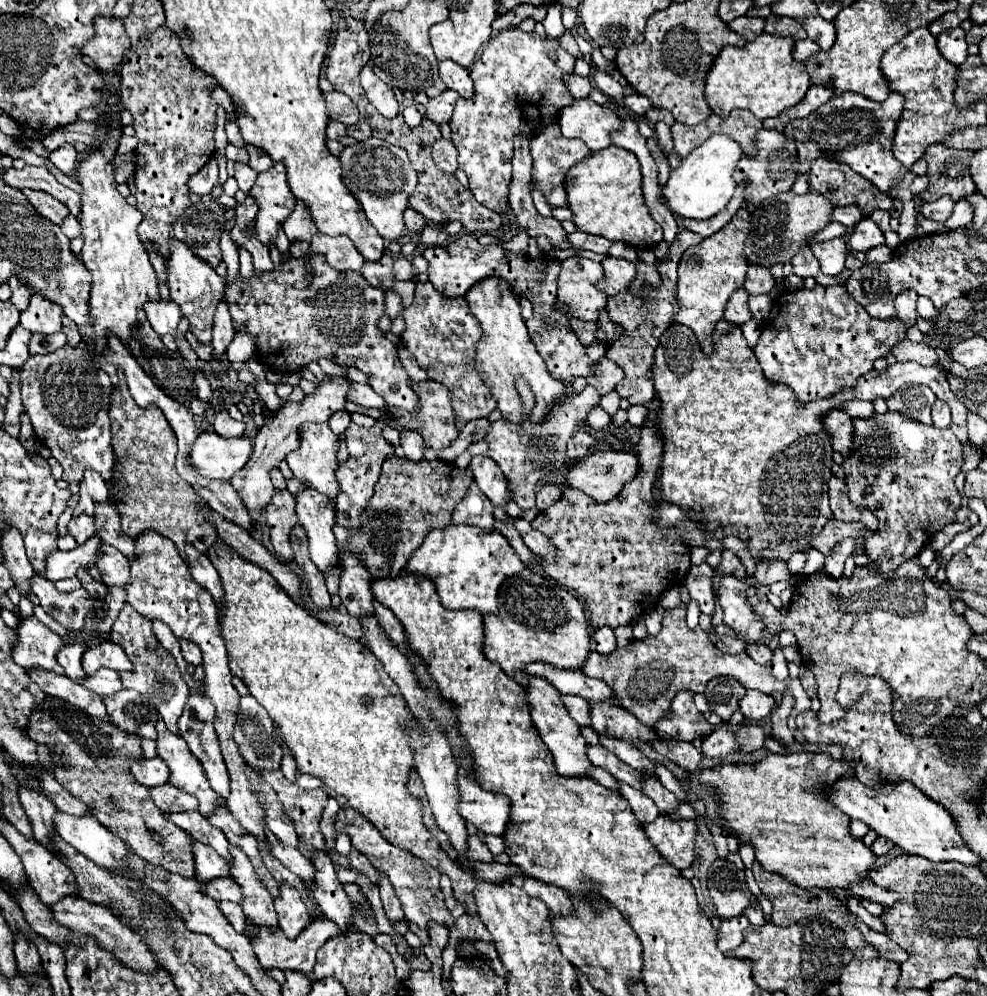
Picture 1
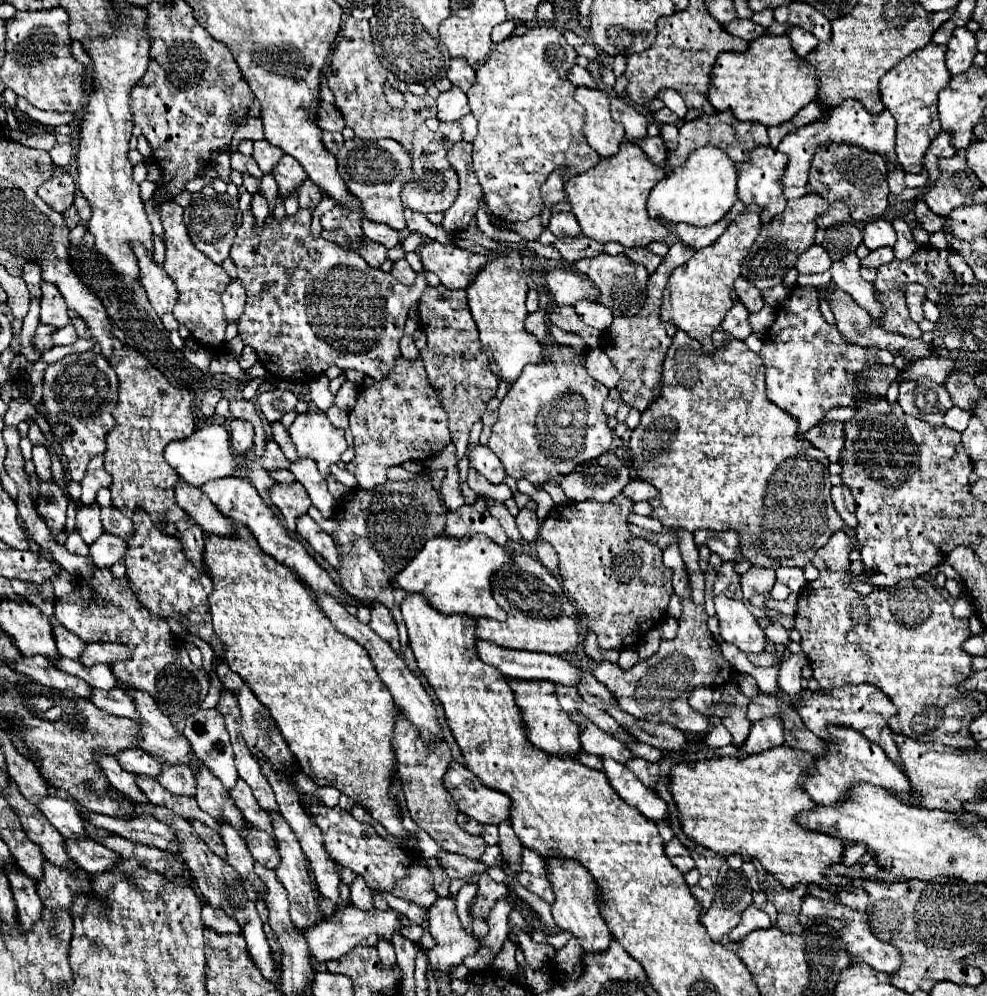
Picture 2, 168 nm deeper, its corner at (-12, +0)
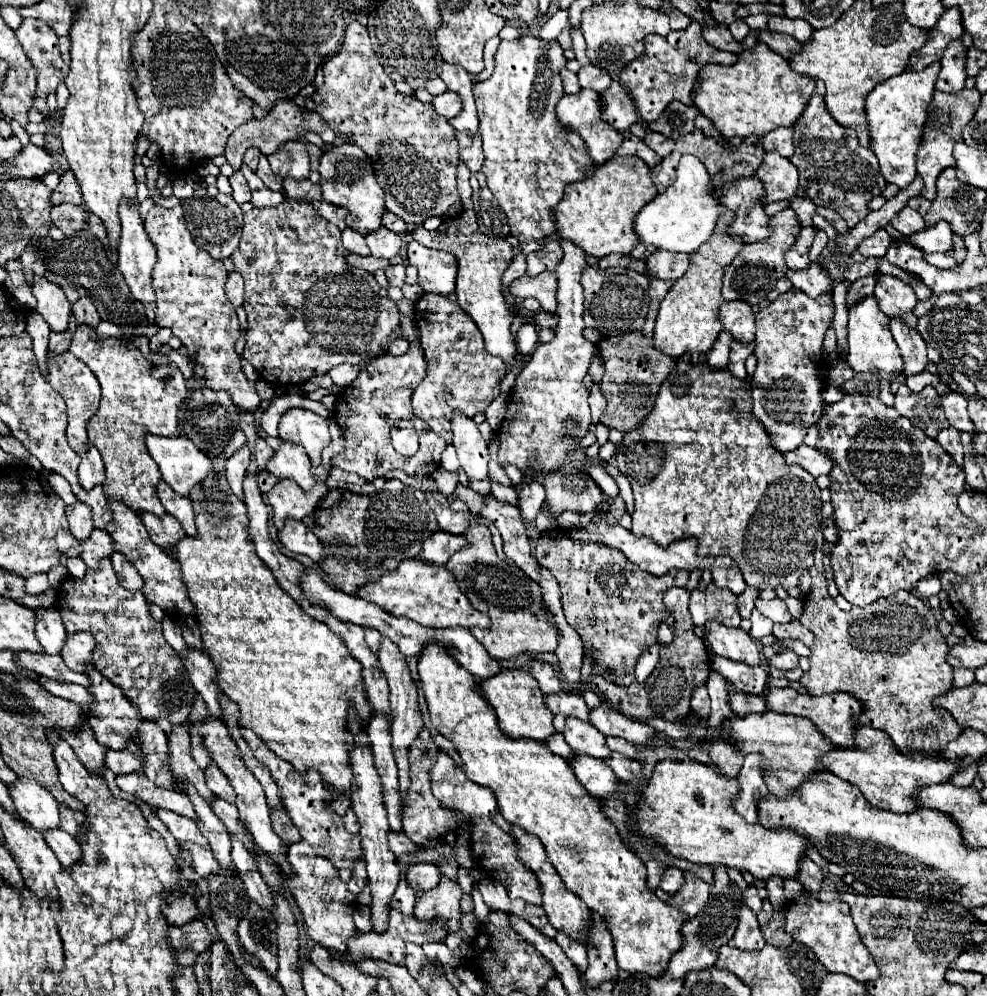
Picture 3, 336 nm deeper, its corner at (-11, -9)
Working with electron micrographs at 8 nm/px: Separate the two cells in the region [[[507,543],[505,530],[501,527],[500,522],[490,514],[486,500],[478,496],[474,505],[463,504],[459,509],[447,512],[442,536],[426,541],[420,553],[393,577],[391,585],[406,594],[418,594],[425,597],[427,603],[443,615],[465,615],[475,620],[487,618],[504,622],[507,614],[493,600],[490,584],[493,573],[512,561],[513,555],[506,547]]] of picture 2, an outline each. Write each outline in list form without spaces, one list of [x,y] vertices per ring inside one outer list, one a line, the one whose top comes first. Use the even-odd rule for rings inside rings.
[[[478,496],[474,505],[463,504],[457,510],[448,511],[442,536],[461,539],[473,534],[484,535],[496,545],[507,546],[508,543],[505,530],[492,517],[482,496]]]
[[[480,534],[461,539],[434,537],[426,541],[420,553],[393,577],[391,585],[406,594],[425,597],[427,603],[443,615],[465,615],[475,620],[487,618],[504,622],[507,614],[493,600],[490,584],[493,573],[512,561],[513,555],[509,550]]]

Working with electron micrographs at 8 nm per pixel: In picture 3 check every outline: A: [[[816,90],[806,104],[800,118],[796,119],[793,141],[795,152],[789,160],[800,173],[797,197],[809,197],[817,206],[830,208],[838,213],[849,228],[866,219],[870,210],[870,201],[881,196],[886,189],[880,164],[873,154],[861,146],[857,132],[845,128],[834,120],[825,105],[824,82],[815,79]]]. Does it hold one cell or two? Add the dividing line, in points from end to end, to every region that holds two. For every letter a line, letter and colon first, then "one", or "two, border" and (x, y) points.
A: one

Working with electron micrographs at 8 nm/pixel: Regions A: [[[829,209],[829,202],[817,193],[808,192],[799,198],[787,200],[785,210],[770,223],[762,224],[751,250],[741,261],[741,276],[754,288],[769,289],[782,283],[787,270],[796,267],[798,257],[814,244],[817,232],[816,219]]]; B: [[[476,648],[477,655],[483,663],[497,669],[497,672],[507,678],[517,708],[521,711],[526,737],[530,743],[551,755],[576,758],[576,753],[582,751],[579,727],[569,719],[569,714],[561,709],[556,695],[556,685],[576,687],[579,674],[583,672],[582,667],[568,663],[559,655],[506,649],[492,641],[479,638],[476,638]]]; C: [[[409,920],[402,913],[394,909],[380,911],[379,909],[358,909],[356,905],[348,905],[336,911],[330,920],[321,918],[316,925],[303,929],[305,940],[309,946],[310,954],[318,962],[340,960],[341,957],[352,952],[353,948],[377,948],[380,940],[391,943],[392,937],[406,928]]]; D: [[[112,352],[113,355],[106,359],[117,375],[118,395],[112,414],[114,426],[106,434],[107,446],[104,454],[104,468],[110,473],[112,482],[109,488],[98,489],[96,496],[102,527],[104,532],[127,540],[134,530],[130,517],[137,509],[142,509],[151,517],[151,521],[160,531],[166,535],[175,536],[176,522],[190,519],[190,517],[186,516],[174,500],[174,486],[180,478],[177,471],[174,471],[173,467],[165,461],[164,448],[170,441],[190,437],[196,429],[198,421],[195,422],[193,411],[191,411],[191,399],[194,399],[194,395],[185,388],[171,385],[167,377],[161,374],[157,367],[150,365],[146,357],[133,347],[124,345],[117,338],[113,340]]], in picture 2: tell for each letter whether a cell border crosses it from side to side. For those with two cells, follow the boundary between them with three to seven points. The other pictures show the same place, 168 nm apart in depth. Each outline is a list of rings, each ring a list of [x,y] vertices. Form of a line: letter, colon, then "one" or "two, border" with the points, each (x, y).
A: one
B: two, border (507, 678), (550, 680), (555, 685)
C: one
D: two, border (108, 488), (111, 501), (116, 508), (129, 517)

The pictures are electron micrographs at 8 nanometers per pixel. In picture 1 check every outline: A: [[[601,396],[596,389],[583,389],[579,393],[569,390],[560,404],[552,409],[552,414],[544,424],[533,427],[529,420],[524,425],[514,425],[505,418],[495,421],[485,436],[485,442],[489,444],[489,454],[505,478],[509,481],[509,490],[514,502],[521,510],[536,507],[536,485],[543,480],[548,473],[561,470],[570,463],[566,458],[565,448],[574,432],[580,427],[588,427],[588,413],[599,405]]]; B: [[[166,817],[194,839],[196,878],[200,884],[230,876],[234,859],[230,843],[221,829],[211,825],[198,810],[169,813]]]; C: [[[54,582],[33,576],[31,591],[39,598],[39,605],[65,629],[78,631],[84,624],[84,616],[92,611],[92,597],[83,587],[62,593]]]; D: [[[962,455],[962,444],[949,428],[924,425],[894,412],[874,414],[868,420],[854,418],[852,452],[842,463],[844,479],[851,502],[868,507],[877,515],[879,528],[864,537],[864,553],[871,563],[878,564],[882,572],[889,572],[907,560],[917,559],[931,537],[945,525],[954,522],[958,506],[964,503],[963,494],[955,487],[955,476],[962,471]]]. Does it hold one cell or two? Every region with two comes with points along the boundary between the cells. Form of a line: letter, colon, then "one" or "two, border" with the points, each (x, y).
A: one
B: two, border (194, 842), (200, 841), (209, 845), (230, 865)
C: one
D: one

